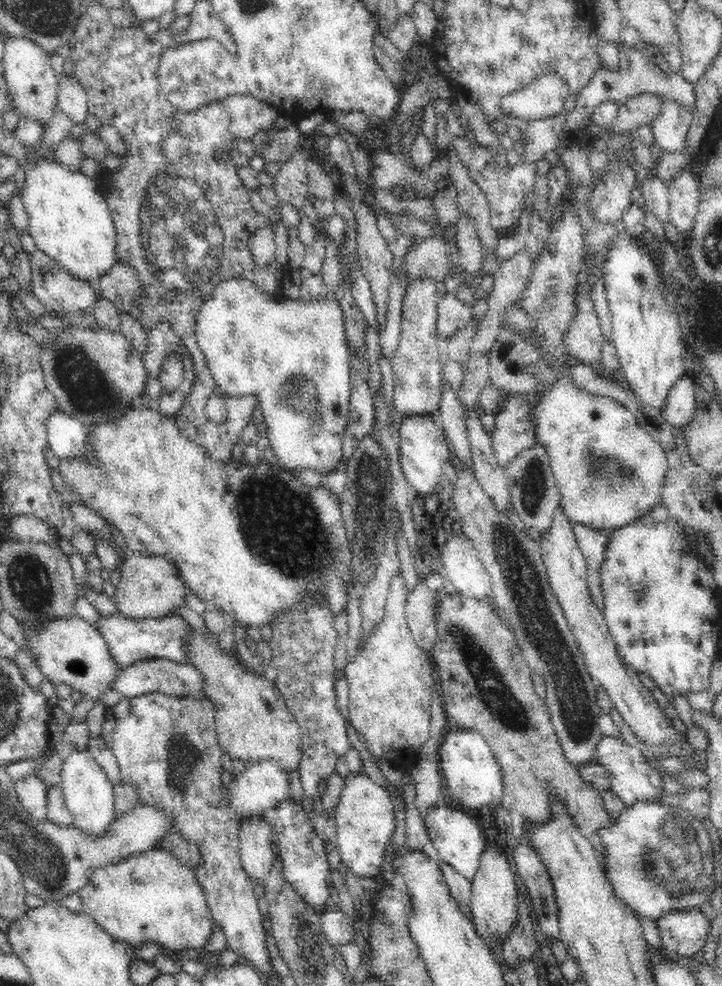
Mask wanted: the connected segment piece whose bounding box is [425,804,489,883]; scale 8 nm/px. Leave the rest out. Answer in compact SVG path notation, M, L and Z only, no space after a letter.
M442 804L433 809L425 825L431 843L437 849L439 856L472 883L474 876L477 876L478 870L482 867L482 856L485 856L486 848L489 846L484 832L478 826L478 820L467 812L456 811Z

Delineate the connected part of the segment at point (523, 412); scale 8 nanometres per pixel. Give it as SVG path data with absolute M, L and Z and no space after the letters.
M538 395L507 396L502 410L494 415L494 430L490 437L495 456L504 466L537 443L532 416L538 404Z

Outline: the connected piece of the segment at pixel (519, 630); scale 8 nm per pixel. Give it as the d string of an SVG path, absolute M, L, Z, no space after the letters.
M455 453L453 466L456 469L457 479L454 482L452 501L458 513L462 533L474 545L474 548L478 551L480 562L491 576L495 606L503 612L505 622L515 634L517 645L521 648L521 653L526 659L530 671L535 678L540 678L545 685L546 698L544 698L544 702L565 757L570 764L577 767L588 764L596 759L598 744L604 737L602 730L597 725L597 721L602 715L597 702L598 687L588 673L588 668L576 644L573 632L569 629L563 608L552 592L546 565L544 559L542 559L540 542L532 540L524 530L516 529L506 512L498 511L496 505L494 505L494 500L481 488L475 476L472 476L469 470L461 464L461 460L455 456Z

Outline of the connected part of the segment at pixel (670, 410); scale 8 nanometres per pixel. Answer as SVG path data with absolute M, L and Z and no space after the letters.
M685 375L672 388L663 417L674 428L684 428L696 412L696 384L689 375Z

